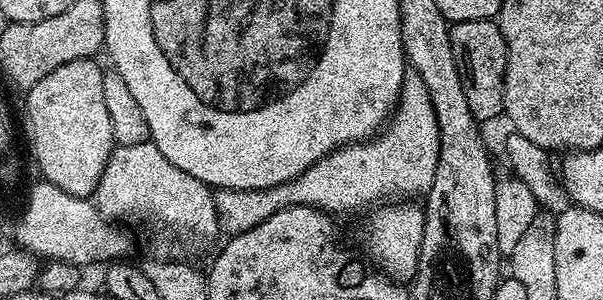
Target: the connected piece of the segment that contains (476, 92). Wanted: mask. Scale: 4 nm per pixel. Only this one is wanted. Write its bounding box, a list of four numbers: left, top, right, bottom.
[449,20,507,122]

